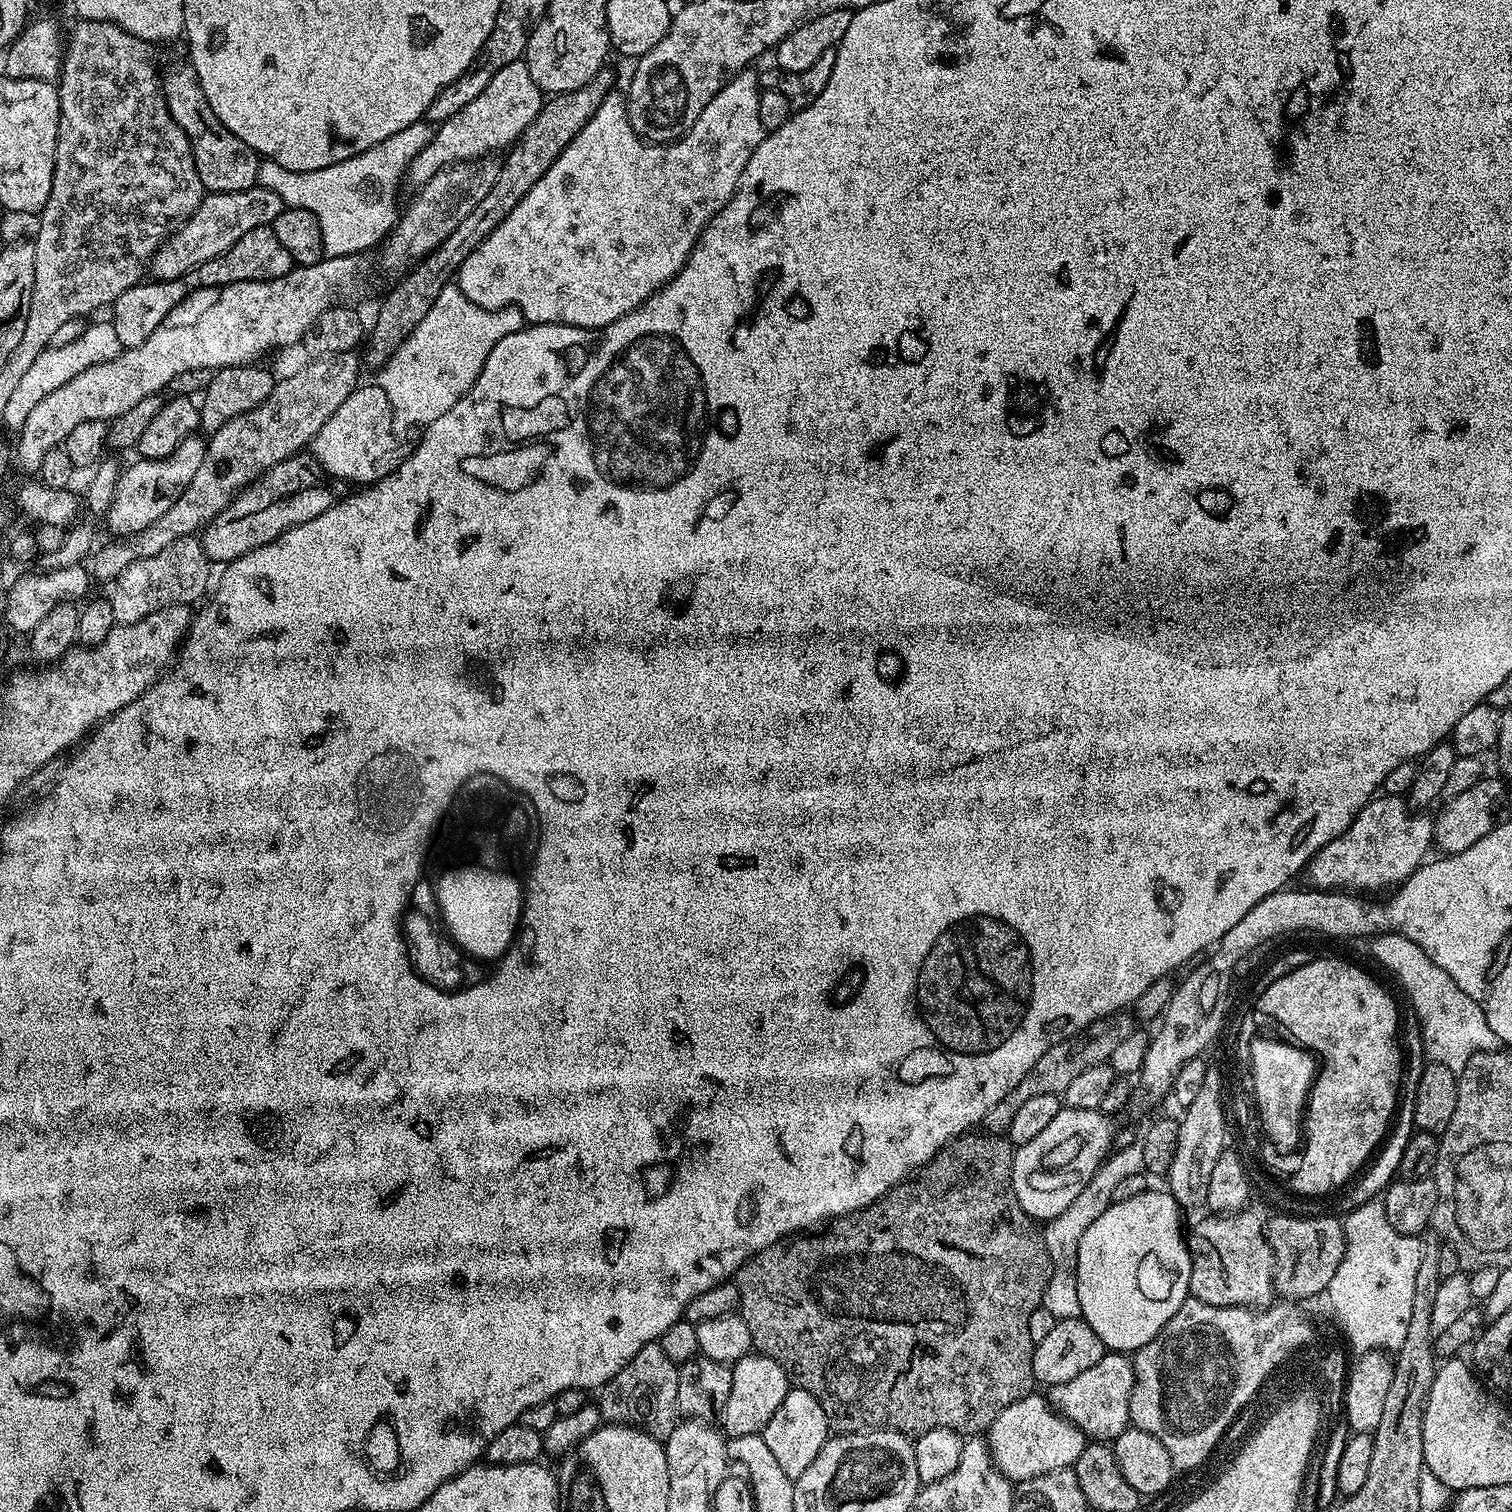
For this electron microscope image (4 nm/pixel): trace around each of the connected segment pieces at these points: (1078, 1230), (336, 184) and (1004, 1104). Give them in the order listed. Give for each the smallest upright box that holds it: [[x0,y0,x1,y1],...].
[[1042,1142,1144,1321],[259,122,433,256],[983,1011,1137,1134]]

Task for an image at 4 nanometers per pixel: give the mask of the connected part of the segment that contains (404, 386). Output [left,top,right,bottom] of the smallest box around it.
[378,286,525,426]

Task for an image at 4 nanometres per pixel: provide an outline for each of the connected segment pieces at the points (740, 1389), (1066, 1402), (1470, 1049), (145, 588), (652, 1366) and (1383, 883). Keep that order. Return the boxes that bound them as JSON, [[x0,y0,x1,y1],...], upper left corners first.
[[718,1354,790,1438],[1046,1351,1136,1442],[1371,934,1501,1074],[110,535,209,624],[598,1342,678,1442],[1306,794,1434,890]]

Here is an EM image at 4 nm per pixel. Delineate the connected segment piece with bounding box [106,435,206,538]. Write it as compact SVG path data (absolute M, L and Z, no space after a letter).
M199 435L186 438L174 454L158 460L137 459L137 464L132 464L123 469L114 490L114 498L110 502L106 513L108 528L113 532L113 537L127 538L138 535L146 526L158 521L166 510L173 506L175 500L182 494L184 488L193 481L197 469L201 468L202 458L206 449L205 441Z

